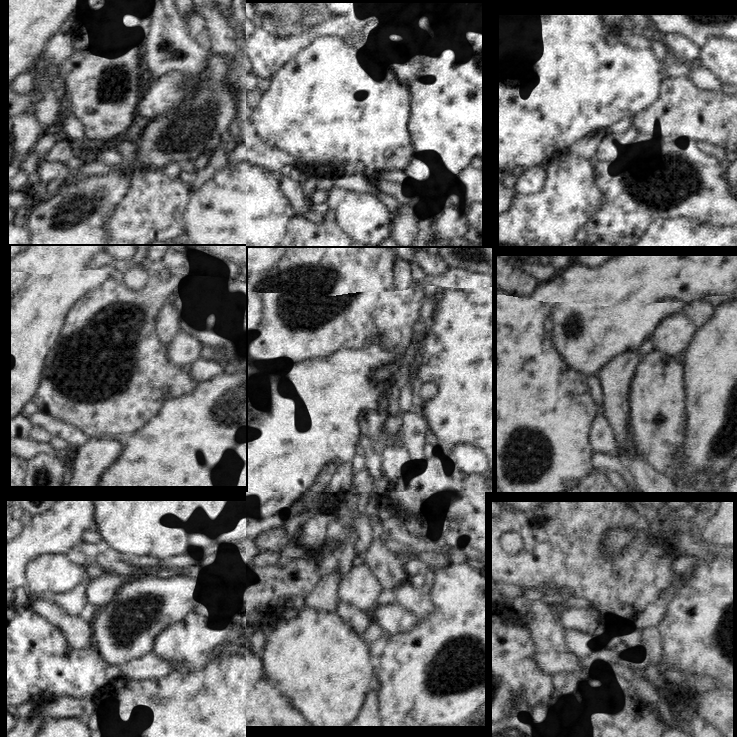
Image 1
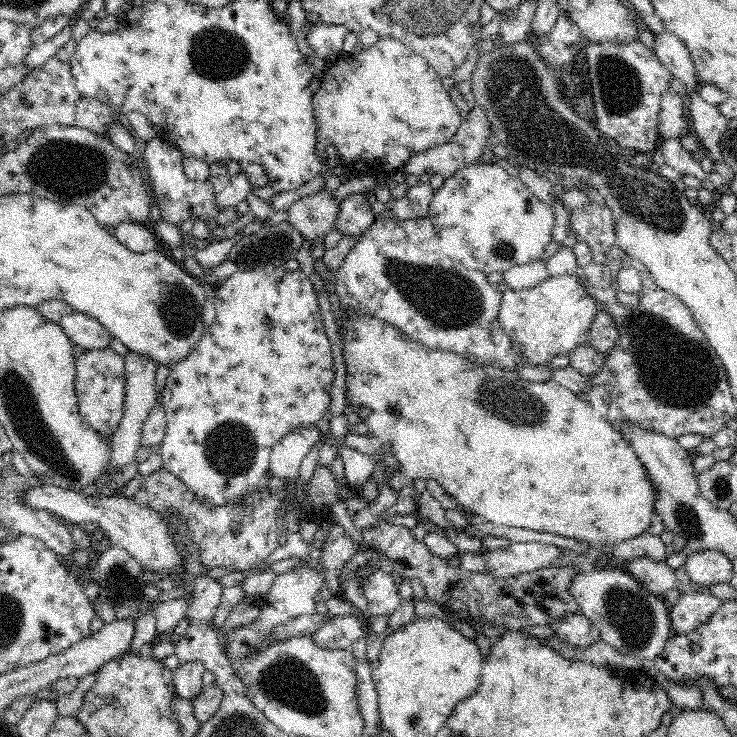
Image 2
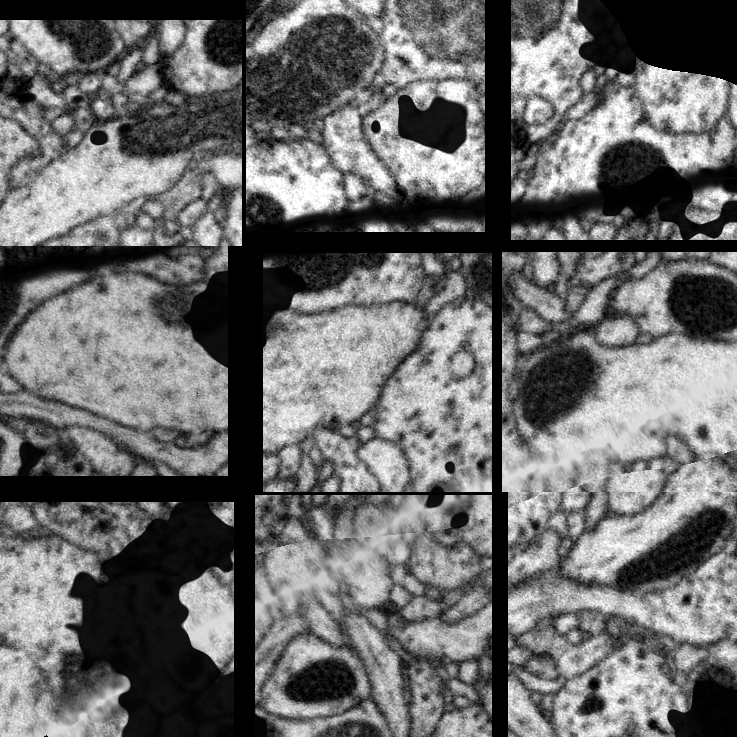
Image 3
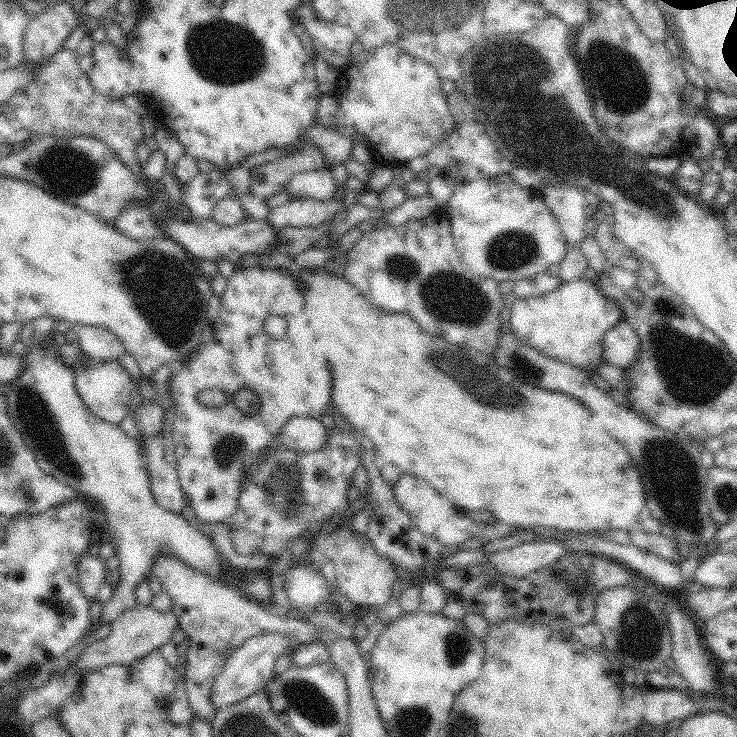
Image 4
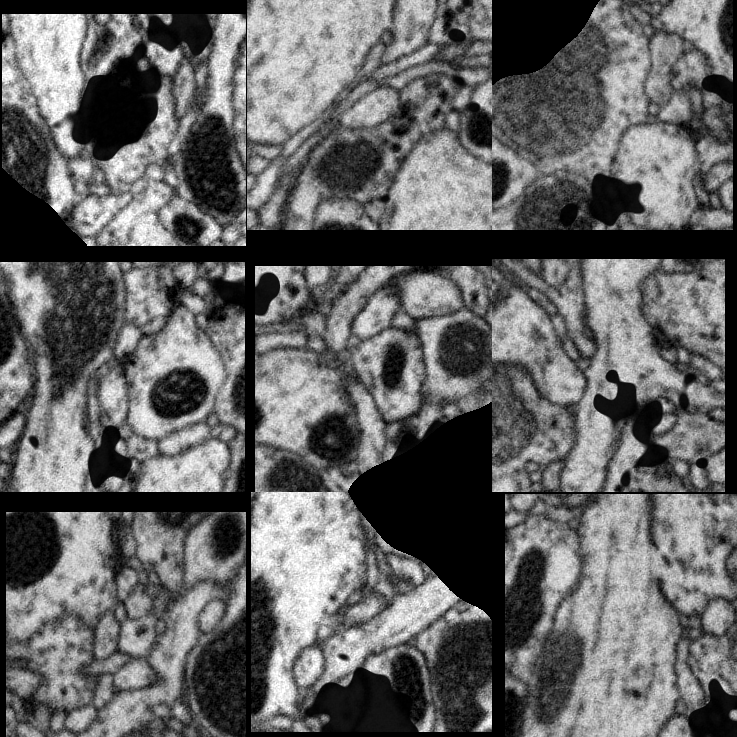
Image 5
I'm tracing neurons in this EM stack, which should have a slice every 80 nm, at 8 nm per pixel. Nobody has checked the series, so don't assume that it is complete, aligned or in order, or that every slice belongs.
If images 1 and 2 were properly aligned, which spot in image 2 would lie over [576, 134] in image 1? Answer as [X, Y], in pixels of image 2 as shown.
[153, 120]

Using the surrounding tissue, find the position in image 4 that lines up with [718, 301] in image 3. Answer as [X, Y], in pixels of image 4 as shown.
[57, 161]

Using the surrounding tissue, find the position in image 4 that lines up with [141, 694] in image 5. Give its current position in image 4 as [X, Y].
[236, 237]

